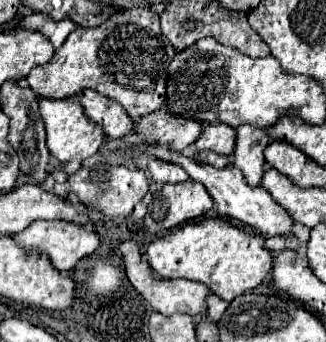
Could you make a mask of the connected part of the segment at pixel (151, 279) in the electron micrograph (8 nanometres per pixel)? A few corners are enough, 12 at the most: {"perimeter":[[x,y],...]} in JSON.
{"perimeter":[[132,240],[120,244],[126,276],[160,314],[206,314],[210,288],[152,274]]}

